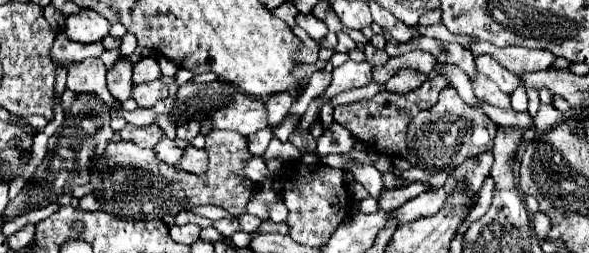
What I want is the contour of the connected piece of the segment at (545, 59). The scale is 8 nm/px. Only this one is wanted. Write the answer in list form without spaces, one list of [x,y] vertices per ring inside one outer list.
[[[475,41],[471,47],[473,55],[489,53],[493,55],[505,69],[509,69],[515,75],[521,75],[521,71],[541,71],[545,67],[551,67],[555,61],[555,55],[551,51],[529,51],[525,47],[495,47],[485,41]]]

